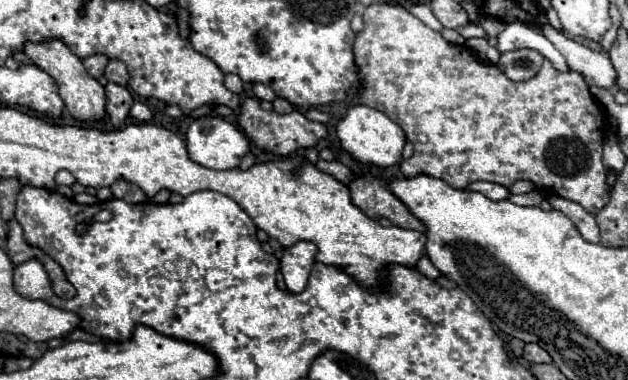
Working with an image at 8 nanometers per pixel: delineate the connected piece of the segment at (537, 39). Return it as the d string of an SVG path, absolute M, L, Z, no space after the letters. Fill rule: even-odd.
M523 22L507 24L505 30L497 36L497 50L503 54L503 52L519 50L519 48L533 48L533 50L541 52L557 70L561 70L561 72L569 70L565 58L543 34L535 32L531 26L523 24Z

